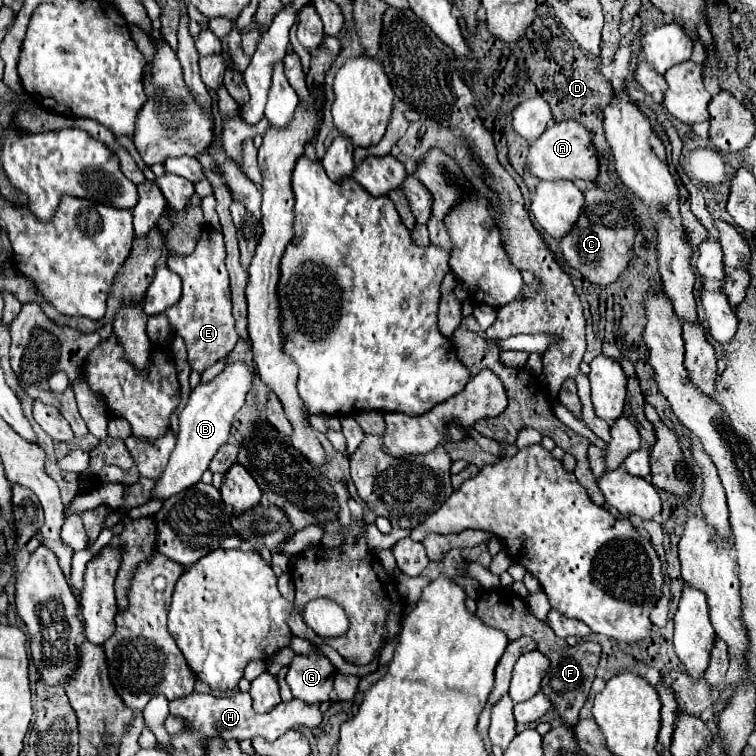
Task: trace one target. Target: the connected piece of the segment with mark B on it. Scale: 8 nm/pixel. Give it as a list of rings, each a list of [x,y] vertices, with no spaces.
[[[232,363],[210,383],[200,383],[196,389],[192,389],[190,399],[188,399],[184,411],[180,413],[180,429],[176,435],[176,449],[170,455],[166,471],[162,473],[162,477],[156,483],[154,497],[168,499],[200,481],[200,477],[208,469],[212,457],[228,439],[234,413],[238,413],[238,409],[244,405],[246,393],[252,385],[252,377],[254,377],[254,367],[250,367],[246,363]]]

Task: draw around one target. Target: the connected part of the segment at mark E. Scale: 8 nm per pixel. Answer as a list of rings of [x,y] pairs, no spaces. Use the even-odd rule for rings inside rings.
[[[206,227],[200,235],[200,241],[194,249],[194,253],[190,255],[176,255],[176,253],[170,253],[168,251],[168,245],[164,245],[164,251],[166,251],[166,265],[170,271],[178,273],[180,279],[182,279],[182,297],[176,305],[172,305],[166,313],[168,317],[168,323],[172,327],[172,333],[180,335],[186,343],[186,349],[188,349],[188,363],[194,371],[198,373],[204,373],[208,367],[212,367],[214,363],[218,363],[220,359],[228,357],[228,353],[234,349],[236,341],[238,341],[238,335],[234,331],[234,317],[232,317],[232,303],[230,303],[230,279],[228,279],[228,271],[226,271],[226,265],[224,265],[224,259],[226,259],[226,247],[224,247],[224,237],[220,231],[212,229],[212,227]]]

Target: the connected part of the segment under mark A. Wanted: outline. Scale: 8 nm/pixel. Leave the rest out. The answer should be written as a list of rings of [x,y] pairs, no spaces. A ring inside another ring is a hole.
[[[576,121],[550,123],[546,131],[530,145],[528,171],[538,179],[568,179],[568,181],[594,181],[598,175],[598,157],[590,141],[590,133]]]

